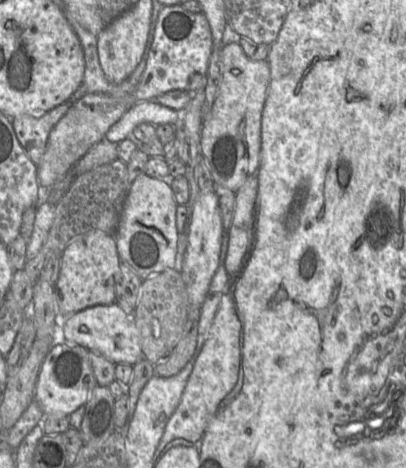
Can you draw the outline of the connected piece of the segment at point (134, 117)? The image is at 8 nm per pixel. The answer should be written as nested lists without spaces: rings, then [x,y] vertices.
[[[155,100],[138,102],[110,127],[104,139],[118,143],[126,139],[131,131],[141,123],[152,125],[175,124],[182,112],[172,110]]]

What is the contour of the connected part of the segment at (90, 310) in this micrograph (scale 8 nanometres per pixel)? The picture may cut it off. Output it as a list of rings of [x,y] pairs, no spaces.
[[[115,302],[88,307],[65,317],[63,332],[67,340],[96,352],[115,364],[127,363],[133,366],[145,359],[133,314],[125,312]]]

